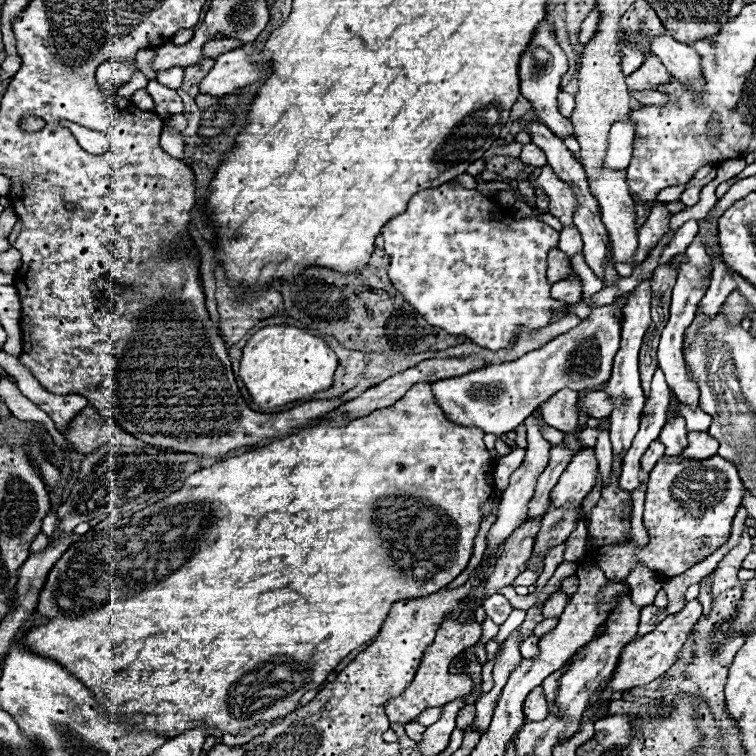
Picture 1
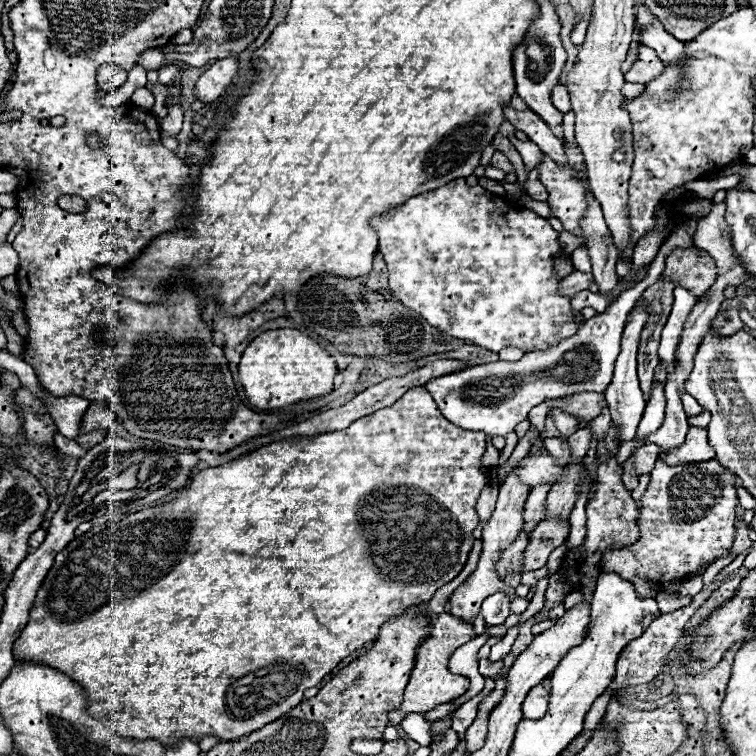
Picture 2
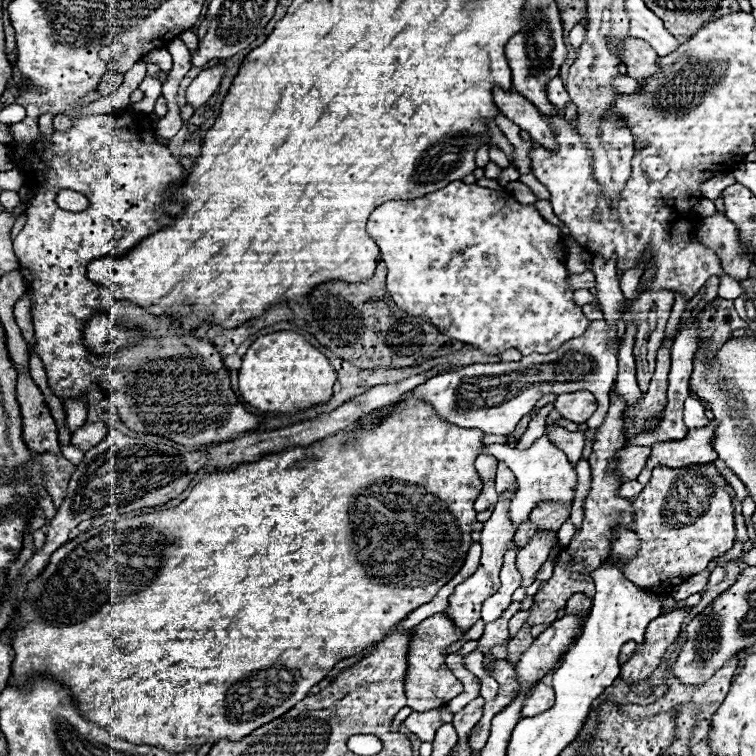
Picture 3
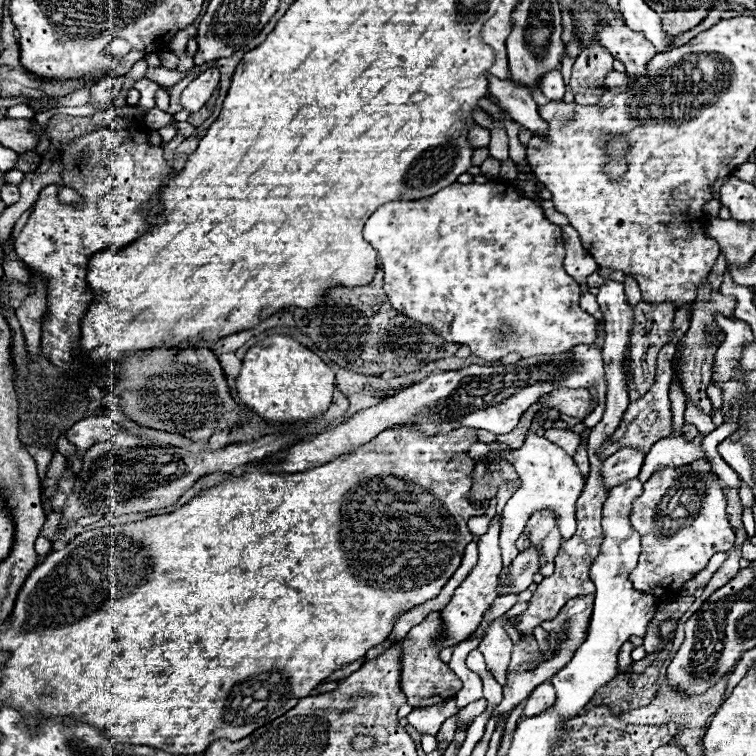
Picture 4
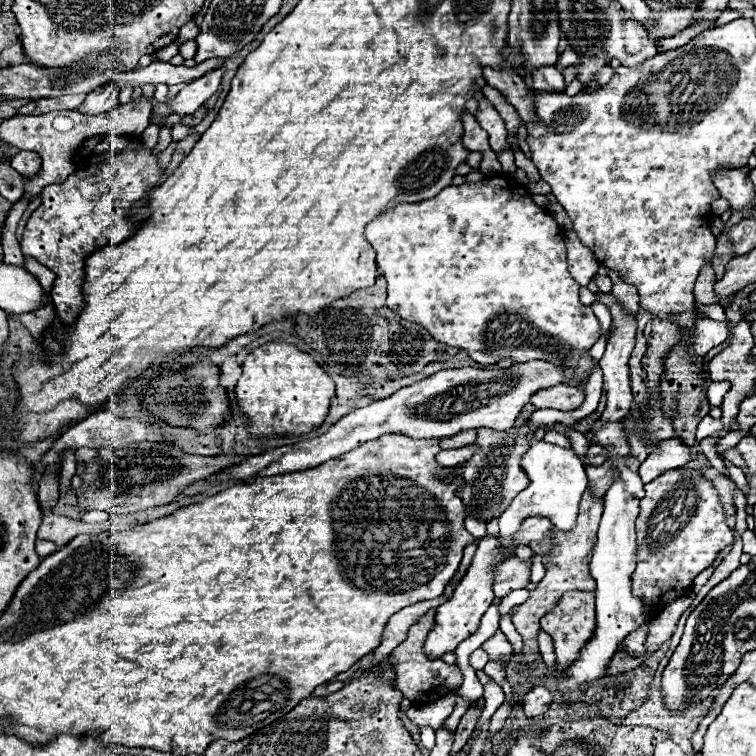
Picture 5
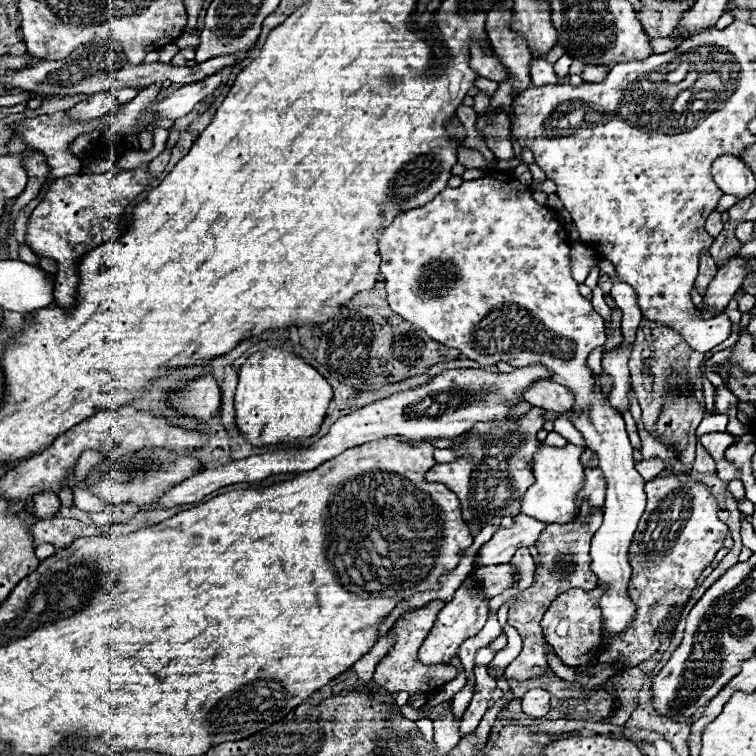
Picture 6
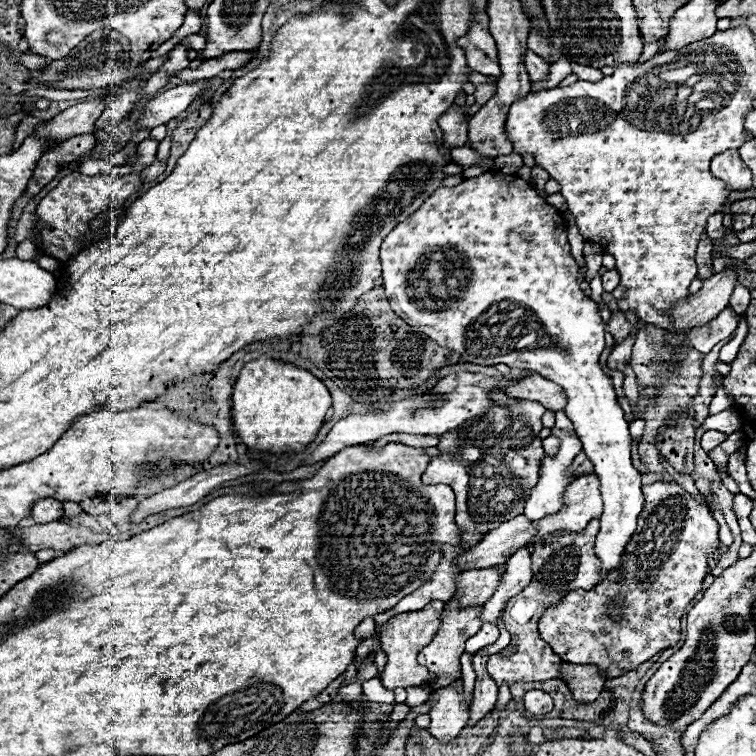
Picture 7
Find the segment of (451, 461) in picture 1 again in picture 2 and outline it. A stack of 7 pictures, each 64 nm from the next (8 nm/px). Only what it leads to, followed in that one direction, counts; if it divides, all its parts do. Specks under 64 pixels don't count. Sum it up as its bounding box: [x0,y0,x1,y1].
[14,386,486,746]

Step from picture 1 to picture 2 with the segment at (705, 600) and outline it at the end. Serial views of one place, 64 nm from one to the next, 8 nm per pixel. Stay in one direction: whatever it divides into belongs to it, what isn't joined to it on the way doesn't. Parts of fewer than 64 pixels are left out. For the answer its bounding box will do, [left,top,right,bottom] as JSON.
[702,554,736,587]

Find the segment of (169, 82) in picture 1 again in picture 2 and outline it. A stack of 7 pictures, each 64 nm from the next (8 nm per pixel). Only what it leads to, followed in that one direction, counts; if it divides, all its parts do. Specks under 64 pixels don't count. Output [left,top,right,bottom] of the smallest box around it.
[158,68,179,86]

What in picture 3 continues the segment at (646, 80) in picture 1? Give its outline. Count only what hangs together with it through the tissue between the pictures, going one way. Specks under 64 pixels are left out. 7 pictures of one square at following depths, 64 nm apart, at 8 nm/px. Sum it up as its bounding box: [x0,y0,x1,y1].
[622,38,658,80]

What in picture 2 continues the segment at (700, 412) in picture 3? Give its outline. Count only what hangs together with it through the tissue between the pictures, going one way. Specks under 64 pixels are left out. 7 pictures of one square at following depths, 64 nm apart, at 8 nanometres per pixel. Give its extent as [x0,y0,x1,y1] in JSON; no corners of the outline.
[680,392,702,418]

